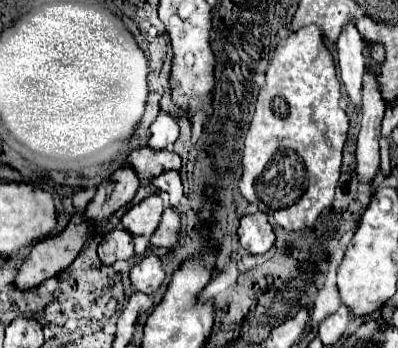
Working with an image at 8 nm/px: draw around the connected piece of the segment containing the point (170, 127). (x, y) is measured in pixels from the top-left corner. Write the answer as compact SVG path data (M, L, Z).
M159 112L155 122L149 126L149 138L145 146L151 150L171 150L177 136L179 136L177 118Z

